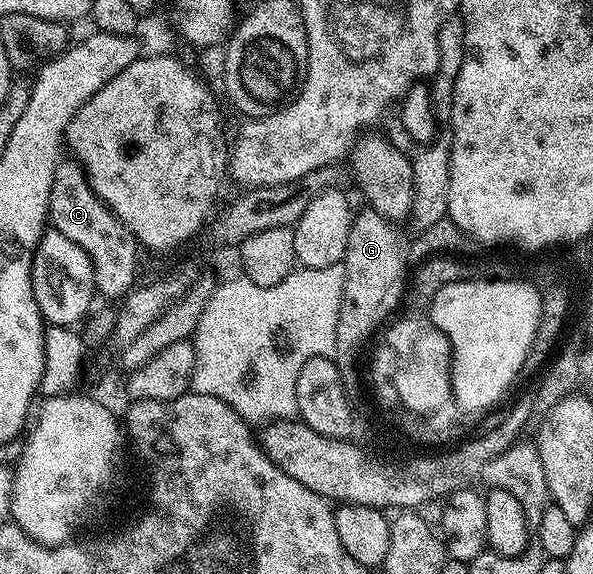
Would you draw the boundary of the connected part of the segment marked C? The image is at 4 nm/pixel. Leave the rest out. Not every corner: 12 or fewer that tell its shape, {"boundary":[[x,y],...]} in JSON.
{"boundary":[[73,162],[58,164],[48,223],[91,258],[95,289],[129,295],[135,237]]}

